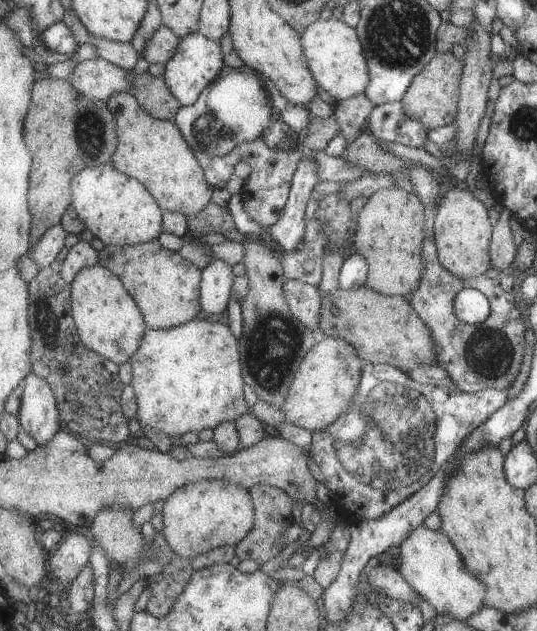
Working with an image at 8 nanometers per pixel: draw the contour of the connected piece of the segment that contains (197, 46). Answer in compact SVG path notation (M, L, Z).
M196 32L179 40L174 54L164 63L162 76L170 94L176 98L181 107L191 105L198 98L199 92L224 70L220 45L217 41L208 40Z

